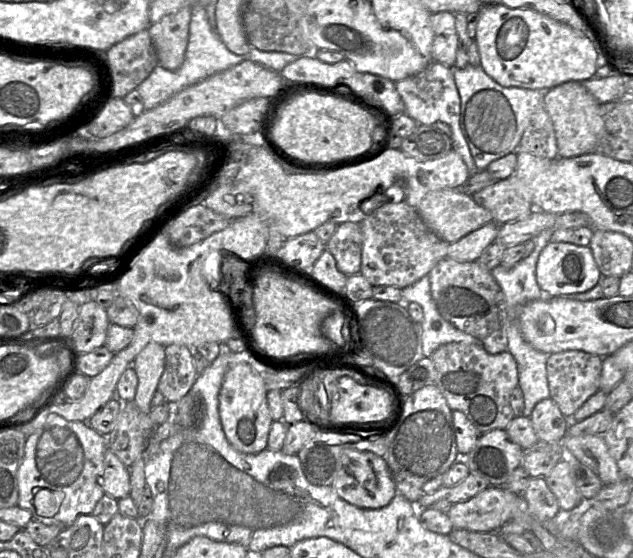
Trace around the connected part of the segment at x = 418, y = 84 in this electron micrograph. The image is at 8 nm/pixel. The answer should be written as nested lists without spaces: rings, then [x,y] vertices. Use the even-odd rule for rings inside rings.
[[[431,61],[418,74],[395,82],[395,87],[403,101],[404,113],[414,119],[417,124],[432,125],[442,121],[449,125],[453,150],[461,156],[471,175],[478,172],[460,127],[461,100],[453,76],[453,68]]]

